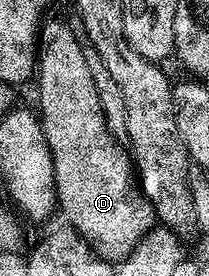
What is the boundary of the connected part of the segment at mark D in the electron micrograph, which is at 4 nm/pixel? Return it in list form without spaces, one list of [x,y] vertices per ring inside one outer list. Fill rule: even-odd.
[[[48,21],[39,29],[39,68],[35,82],[41,100],[41,130],[53,156],[59,209],[65,212],[69,220],[66,222],[102,257],[120,259],[137,246],[148,229],[154,228],[153,204],[141,191],[126,146],[105,126],[95,79],[87,71],[82,38],[73,34],[71,26]]]

